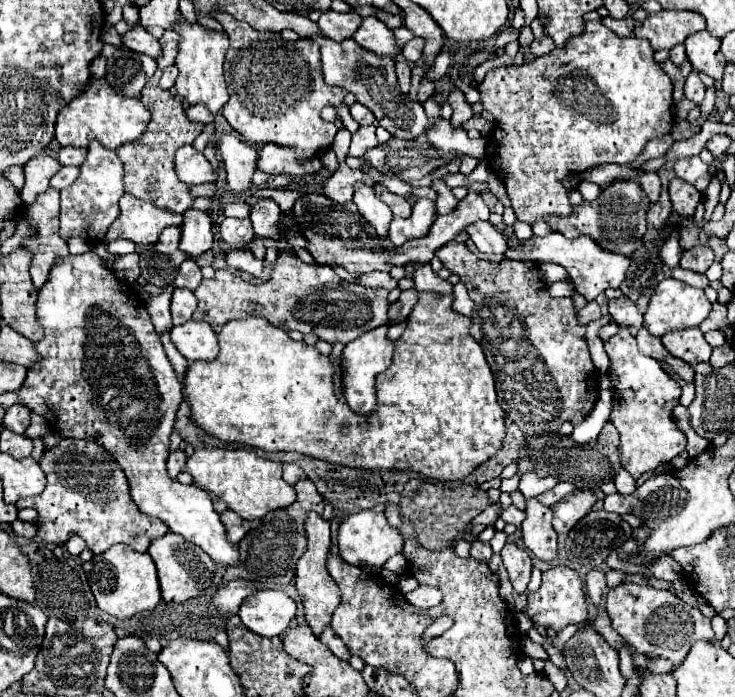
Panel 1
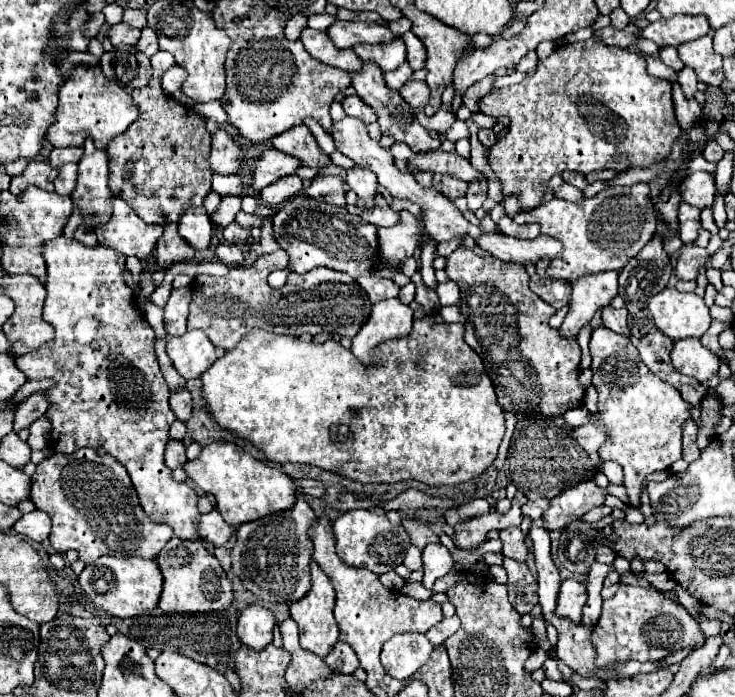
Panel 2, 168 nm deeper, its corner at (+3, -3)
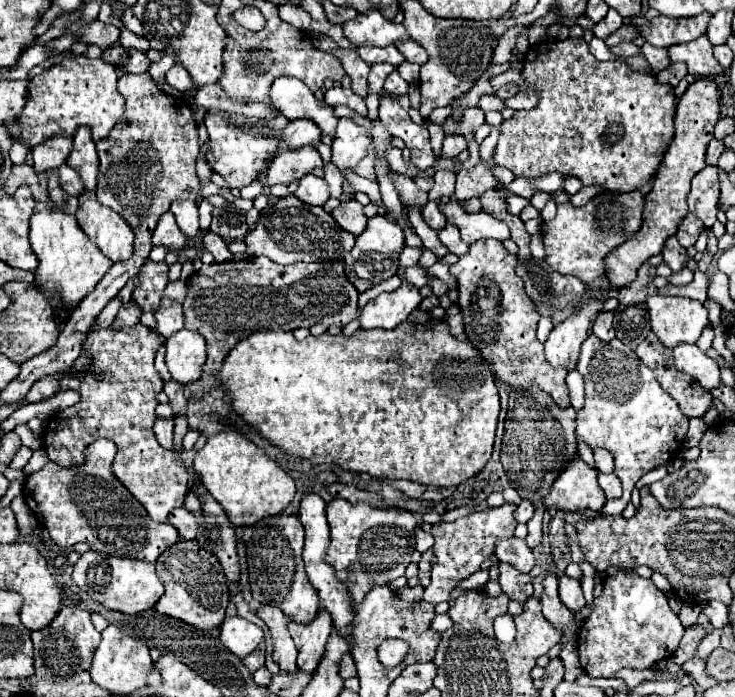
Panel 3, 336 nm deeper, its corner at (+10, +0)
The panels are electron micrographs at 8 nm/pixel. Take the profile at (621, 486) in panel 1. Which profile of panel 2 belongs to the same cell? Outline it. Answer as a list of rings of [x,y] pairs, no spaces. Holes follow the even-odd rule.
[[[606,461],[602,465],[602,471],[606,473],[608,481],[610,483],[616,483],[616,485],[622,485],[622,467],[618,463],[612,463],[612,461]]]

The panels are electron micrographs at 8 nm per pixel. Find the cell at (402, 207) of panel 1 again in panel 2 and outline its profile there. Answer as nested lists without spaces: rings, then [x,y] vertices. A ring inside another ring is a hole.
[[[380,194],[375,197],[373,209],[371,211],[368,209],[368,213],[360,213],[360,217],[376,227],[392,227],[398,221],[398,213],[388,207],[385,198]]]

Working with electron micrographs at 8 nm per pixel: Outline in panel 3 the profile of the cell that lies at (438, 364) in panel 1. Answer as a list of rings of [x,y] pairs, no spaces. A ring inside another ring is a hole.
[[[427,320],[427,324],[409,324],[401,322],[393,330],[357,330],[353,336],[345,338],[339,336],[307,336],[305,340],[297,340],[291,332],[255,332],[247,336],[245,340],[237,342],[227,358],[223,360],[221,370],[217,372],[217,380],[225,388],[225,394],[231,398],[231,410],[245,418],[247,424],[251,424],[255,430],[261,432],[265,440],[269,440],[273,446],[285,450],[287,454],[301,456],[311,460],[313,464],[333,464],[341,466],[349,472],[367,472],[373,478],[389,478],[389,480],[411,480],[425,486],[457,486],[471,476],[475,476],[491,458],[493,450],[493,438],[497,428],[497,416],[499,416],[499,394],[497,386],[491,374],[489,364],[473,350],[473,346],[465,344],[457,336],[451,334],[451,328],[445,320]]]

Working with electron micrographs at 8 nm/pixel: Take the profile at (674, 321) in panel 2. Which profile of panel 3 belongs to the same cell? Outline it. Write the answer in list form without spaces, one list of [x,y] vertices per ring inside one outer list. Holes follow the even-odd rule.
[[[647,296],[651,330],[657,338],[673,348],[679,342],[695,344],[707,324],[707,310],[701,302],[681,296]]]

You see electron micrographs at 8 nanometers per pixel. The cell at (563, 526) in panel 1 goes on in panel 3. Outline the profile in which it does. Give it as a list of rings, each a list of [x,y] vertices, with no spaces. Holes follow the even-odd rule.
[[[581,458],[557,478],[545,498],[545,508],[555,508],[563,512],[583,512],[601,510],[605,504],[605,492],[597,484],[597,470],[589,468]]]

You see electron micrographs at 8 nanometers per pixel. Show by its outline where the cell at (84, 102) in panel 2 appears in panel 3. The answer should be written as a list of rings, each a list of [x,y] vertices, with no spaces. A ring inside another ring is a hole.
[[[69,56],[53,64],[37,82],[29,82],[27,104],[21,112],[21,138],[27,146],[39,146],[53,136],[73,136],[79,126],[89,126],[93,142],[105,138],[125,112],[125,98],[117,92],[117,72],[111,64],[87,56]]]

